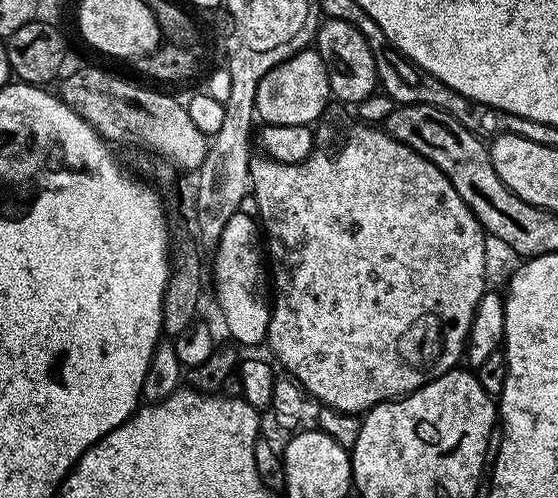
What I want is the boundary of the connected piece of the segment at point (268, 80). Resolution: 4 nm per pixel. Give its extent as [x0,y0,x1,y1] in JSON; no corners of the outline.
[255,48,332,125]

